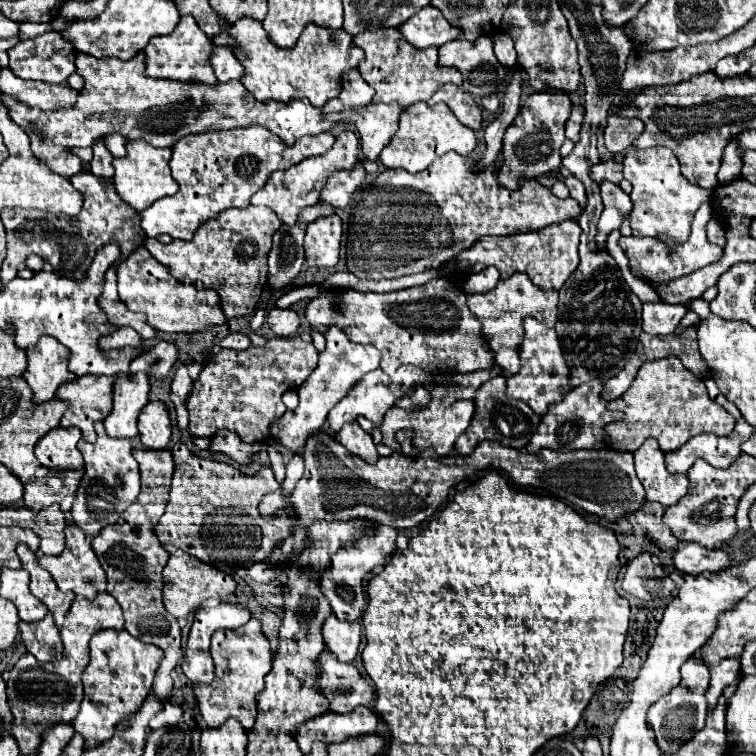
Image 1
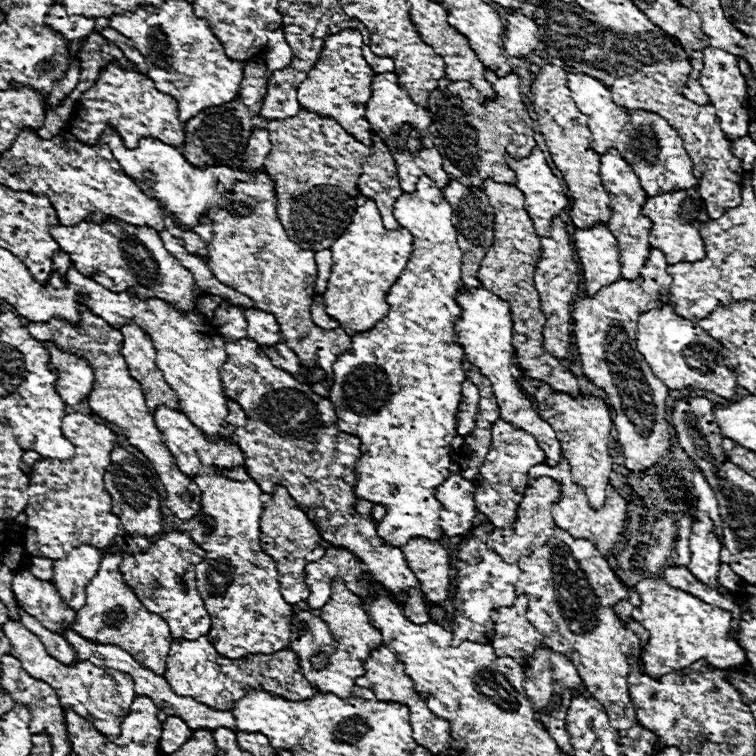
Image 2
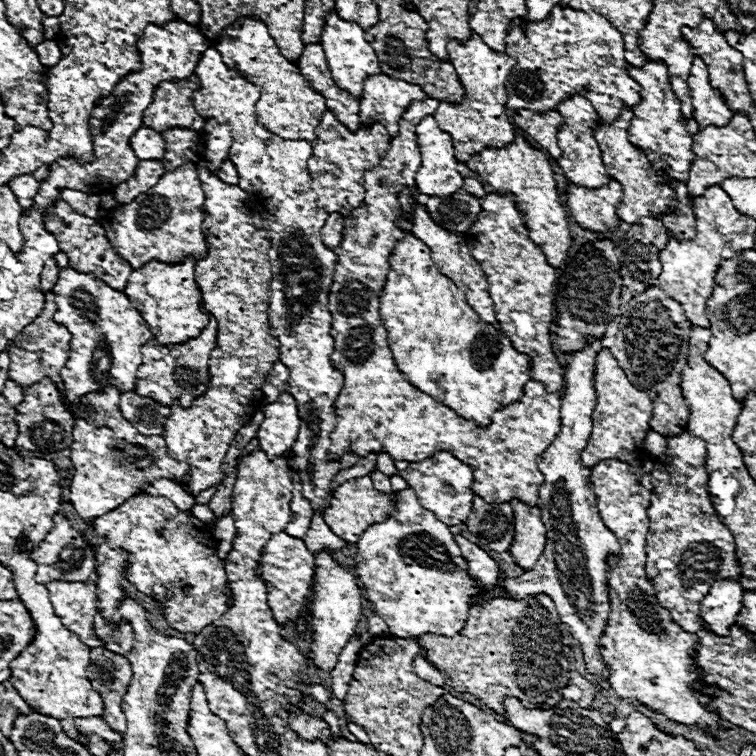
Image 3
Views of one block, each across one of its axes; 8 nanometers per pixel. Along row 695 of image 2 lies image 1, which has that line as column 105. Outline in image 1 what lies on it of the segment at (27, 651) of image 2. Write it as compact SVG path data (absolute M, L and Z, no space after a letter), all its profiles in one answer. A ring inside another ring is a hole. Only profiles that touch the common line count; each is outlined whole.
M144 52L134 56L134 60L116 58L94 58L76 54L78 74L84 78L84 88L78 94L78 102L72 108L62 108L56 112L44 112L40 108L28 108L10 96L2 96L4 106L10 108L10 118L30 136L32 152L56 174L70 178L82 170L82 160L70 154L72 146L92 146L96 138L106 134L122 134L128 142L144 140L156 148L172 148L180 138L188 134L230 130L240 126L260 124L272 134L280 136L288 146L292 146L304 134L328 132L336 122L352 122L362 138L364 158L376 162L380 152L388 146L390 138L398 130L398 118L402 108L398 104L370 102L364 108L346 110L342 114L324 116L320 108L314 108L306 100L284 102L258 102L238 80L216 82L216 84L196 84L196 82L176 82L176 80L156 80L144 76Z

